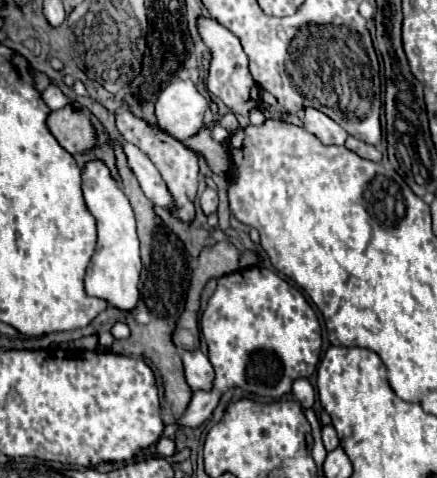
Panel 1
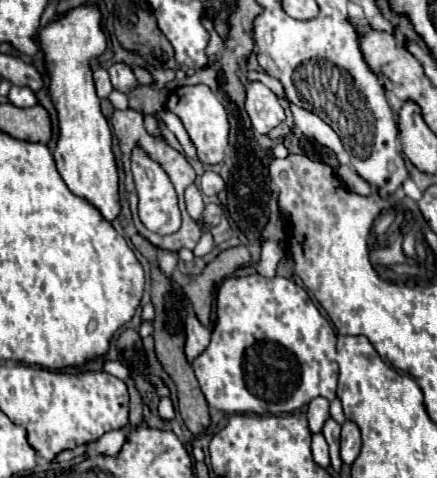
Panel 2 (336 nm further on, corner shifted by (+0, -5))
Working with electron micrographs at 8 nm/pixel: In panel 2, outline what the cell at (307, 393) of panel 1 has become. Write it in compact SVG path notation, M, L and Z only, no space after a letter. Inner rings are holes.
M315 397L311 403L309 403L309 411L307 411L307 417L309 417L309 427L313 433L319 433L323 423L329 419L329 401L325 397Z

